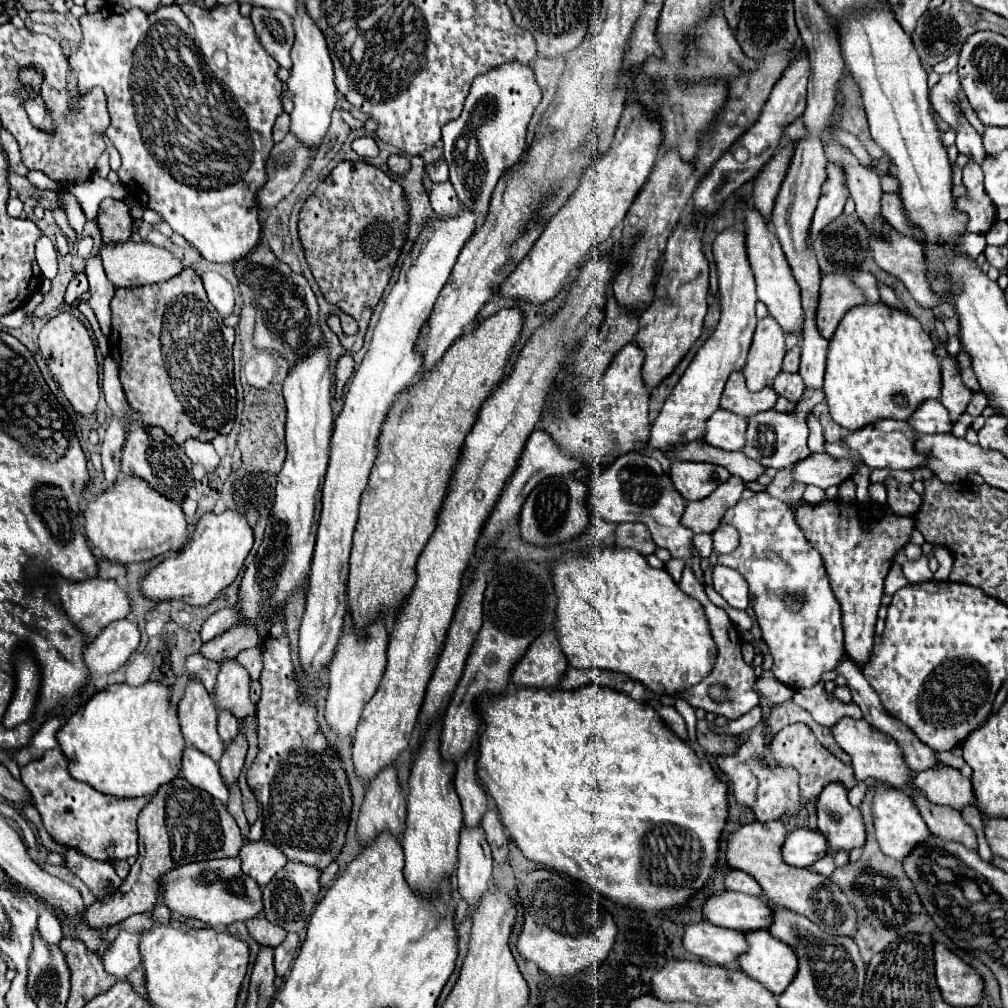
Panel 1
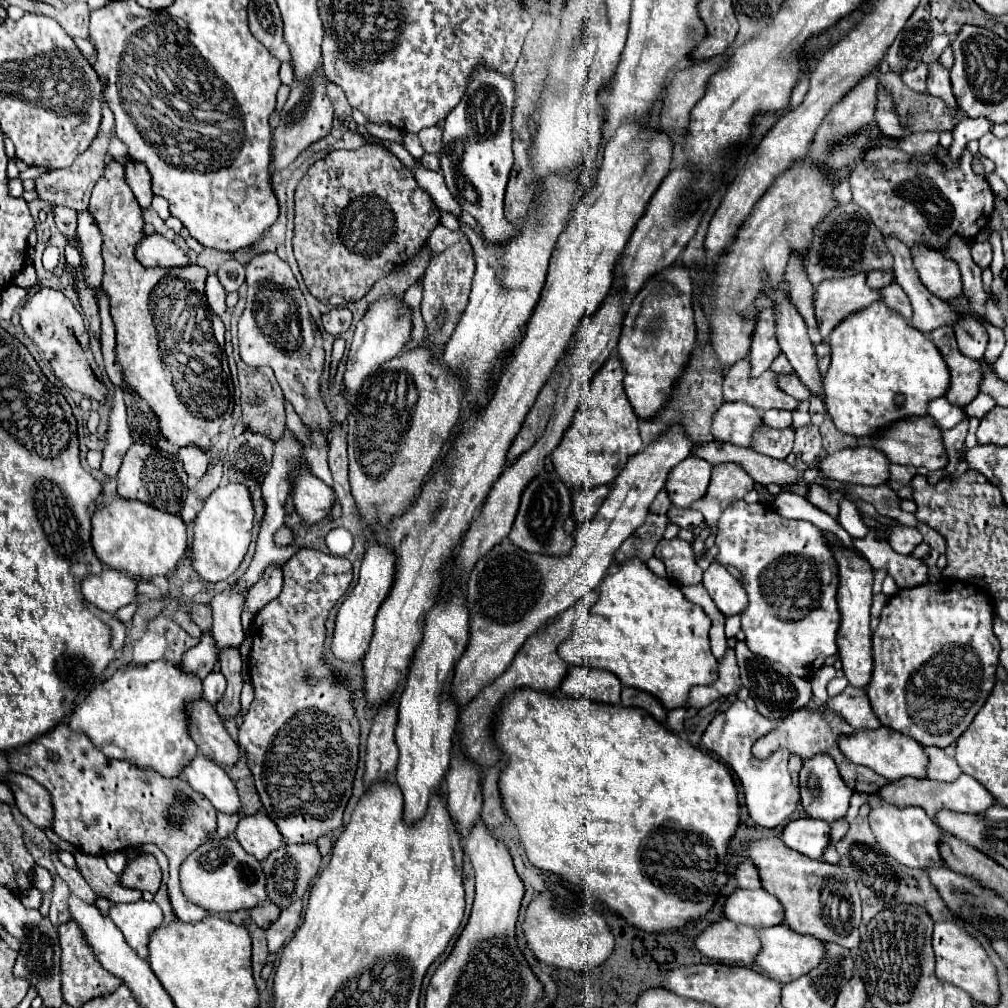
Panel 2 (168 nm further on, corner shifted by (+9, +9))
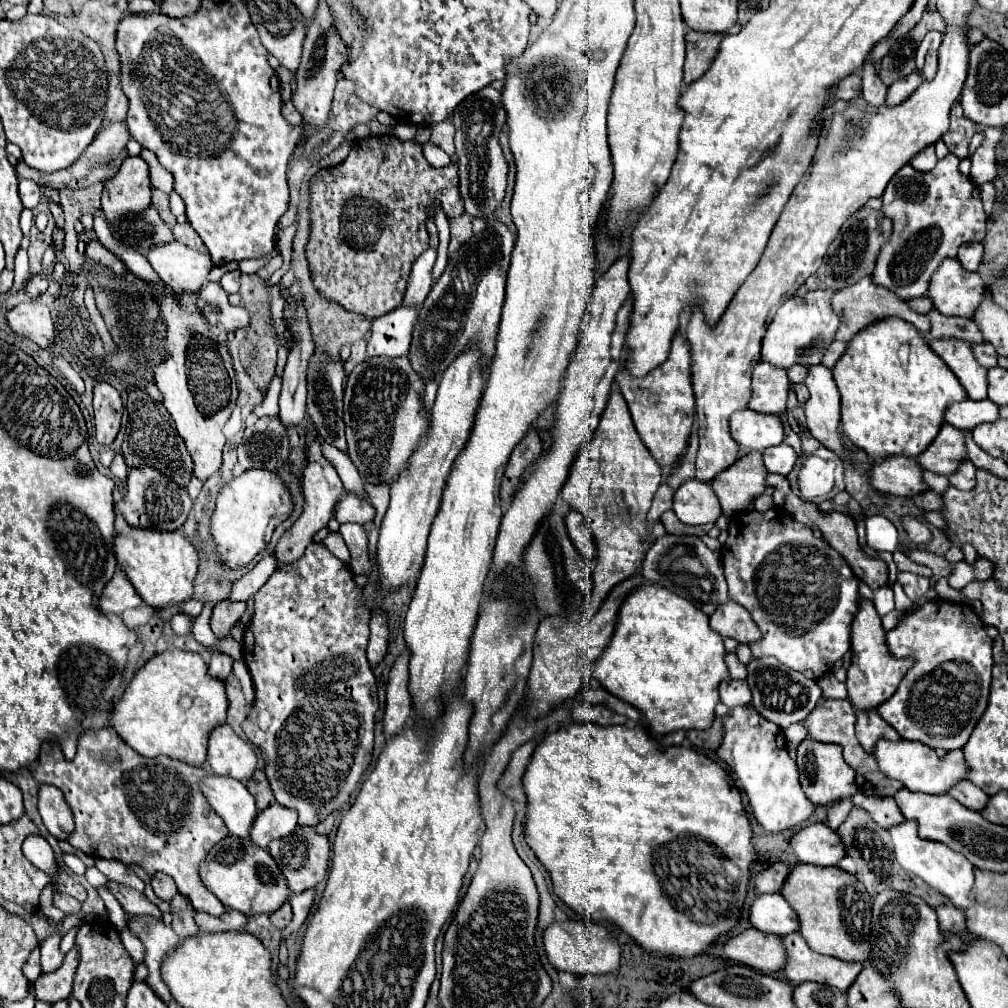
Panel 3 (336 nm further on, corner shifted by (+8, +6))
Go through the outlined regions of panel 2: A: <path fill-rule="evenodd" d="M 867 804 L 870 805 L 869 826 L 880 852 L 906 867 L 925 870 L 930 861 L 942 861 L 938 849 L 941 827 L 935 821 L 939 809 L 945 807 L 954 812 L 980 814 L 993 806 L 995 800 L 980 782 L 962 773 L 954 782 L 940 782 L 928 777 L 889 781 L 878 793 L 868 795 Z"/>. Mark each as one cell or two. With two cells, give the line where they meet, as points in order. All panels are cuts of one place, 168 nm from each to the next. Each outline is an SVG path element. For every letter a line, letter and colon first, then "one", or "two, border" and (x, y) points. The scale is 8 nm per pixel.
A: two, border (878, 792), (884, 800), (892, 804), (901, 806), (916, 805), (920, 807), (934, 821)

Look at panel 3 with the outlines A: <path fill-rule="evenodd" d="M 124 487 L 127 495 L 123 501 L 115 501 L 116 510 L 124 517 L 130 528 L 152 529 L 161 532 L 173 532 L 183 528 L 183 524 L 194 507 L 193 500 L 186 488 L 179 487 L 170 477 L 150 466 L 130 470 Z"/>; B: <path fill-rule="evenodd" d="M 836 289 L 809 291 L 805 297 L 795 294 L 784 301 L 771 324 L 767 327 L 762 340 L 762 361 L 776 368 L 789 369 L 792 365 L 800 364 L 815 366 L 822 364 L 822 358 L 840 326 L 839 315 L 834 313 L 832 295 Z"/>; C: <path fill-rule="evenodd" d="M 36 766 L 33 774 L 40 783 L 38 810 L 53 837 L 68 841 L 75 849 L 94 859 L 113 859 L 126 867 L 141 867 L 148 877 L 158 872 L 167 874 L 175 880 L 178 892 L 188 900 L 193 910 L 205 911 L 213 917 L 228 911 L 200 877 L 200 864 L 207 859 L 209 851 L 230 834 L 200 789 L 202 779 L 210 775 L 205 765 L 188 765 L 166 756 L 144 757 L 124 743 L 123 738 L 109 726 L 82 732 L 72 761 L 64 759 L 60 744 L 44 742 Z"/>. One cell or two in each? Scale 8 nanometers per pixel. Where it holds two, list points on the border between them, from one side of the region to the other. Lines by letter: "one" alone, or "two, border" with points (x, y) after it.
A: one
B: one
C: two, border (40, 784), (50, 783), (62, 792), (73, 818), (73, 830), (67, 838), (68, 840)

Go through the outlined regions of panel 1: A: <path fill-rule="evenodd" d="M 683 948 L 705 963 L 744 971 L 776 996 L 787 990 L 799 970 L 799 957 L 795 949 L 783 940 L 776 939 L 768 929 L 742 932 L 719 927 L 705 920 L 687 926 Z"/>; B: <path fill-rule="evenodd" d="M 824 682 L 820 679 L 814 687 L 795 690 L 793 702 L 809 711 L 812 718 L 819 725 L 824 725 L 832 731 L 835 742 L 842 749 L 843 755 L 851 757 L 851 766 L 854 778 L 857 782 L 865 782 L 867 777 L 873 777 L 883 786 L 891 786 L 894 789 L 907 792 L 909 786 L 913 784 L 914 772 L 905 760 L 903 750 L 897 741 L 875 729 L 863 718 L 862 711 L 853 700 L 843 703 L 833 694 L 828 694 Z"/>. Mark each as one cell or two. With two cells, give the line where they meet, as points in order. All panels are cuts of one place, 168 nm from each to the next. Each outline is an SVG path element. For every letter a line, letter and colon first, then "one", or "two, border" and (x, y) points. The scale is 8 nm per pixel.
A: two, border (744, 932), (748, 948), (738, 959), (738, 968)
B: two, border (862, 718), (844, 717), (829, 727)

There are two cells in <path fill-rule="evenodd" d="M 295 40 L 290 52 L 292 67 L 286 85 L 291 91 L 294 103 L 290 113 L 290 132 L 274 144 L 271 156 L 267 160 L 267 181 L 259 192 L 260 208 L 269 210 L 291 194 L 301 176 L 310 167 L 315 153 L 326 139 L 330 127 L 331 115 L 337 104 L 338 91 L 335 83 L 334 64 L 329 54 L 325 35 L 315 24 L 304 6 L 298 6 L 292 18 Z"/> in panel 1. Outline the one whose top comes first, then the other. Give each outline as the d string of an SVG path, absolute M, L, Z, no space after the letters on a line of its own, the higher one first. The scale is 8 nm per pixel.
M298 6L292 18L295 40L290 52L292 67L286 85L291 91L294 103L290 113L290 132L312 152L318 152L320 145L326 139L330 127L331 115L337 104L338 91L335 83L334 64L329 54L328 43L325 35L315 24L304 6Z
M291 132L280 143L274 144L266 164L267 181L259 192L260 208L272 209L291 194L314 156L312 149L298 141Z

